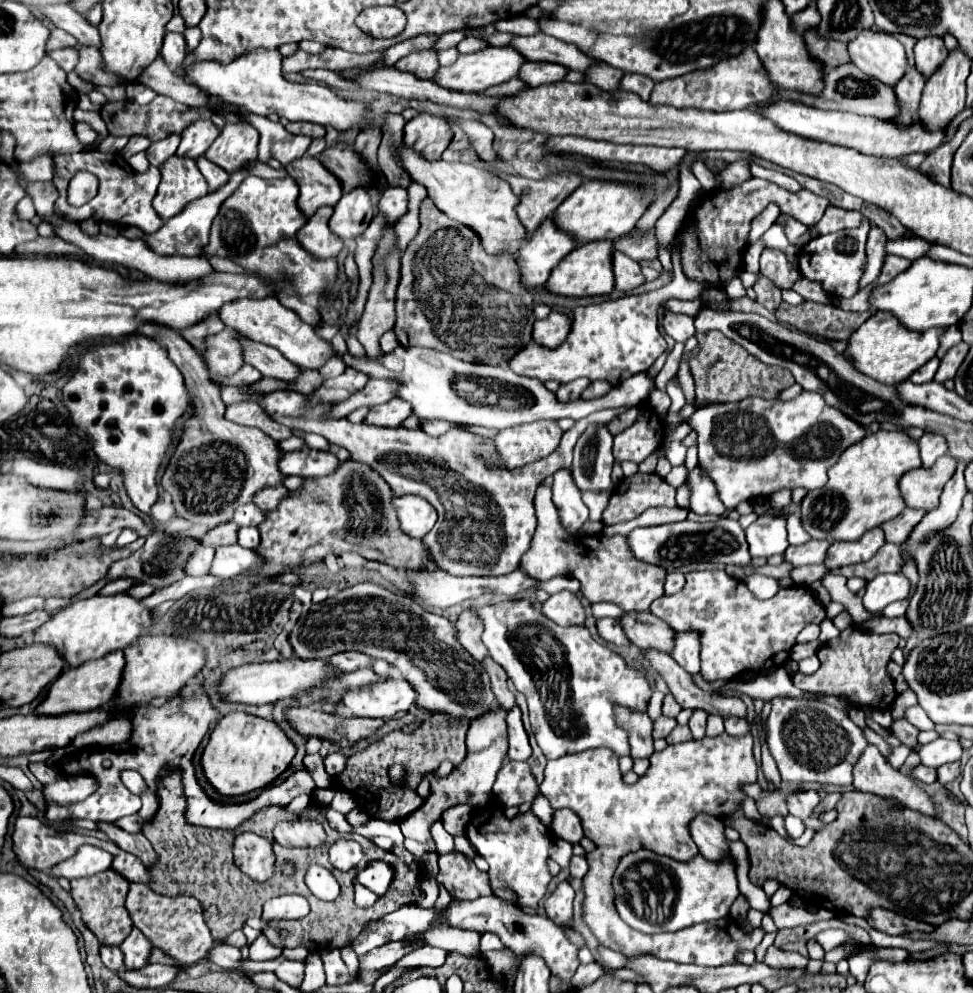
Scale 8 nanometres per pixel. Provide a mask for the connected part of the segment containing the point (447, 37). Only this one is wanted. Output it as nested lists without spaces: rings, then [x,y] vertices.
[[[458,30],[458,32],[448,32],[448,34],[442,34],[440,42],[436,42],[436,50],[444,50],[444,48],[452,48],[456,46],[460,40],[464,38],[464,30]]]

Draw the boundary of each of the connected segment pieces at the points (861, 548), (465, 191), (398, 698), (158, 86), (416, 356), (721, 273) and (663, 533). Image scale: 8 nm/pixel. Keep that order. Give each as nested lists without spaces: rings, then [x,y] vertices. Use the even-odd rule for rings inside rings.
[[[874,528],[874,530],[866,532],[856,542],[832,542],[828,552],[826,552],[824,566],[828,570],[838,570],[838,568],[848,566],[848,564],[866,562],[882,546],[884,546],[884,532],[882,532],[882,528]]]
[[[402,146],[402,164],[414,182],[422,182],[422,186],[426,186],[428,196],[448,218],[466,224],[478,232],[478,236],[482,238],[482,246],[490,254],[500,254],[502,250],[508,250],[516,258],[520,242],[526,238],[526,230],[522,228],[514,212],[518,196],[502,178],[494,176],[488,170],[482,170],[476,164],[450,164],[444,160],[428,162],[408,146]]]
[[[390,678],[374,686],[352,690],[344,696],[344,704],[354,712],[354,716],[370,718],[392,718],[404,714],[414,700],[416,690],[410,682],[404,682],[404,678]]]
[[[158,56],[150,66],[146,66],[140,72],[138,82],[156,90],[158,94],[166,94],[182,104],[188,104],[188,106],[198,106],[198,108],[210,106],[208,96],[192,82],[186,82],[182,76],[174,74],[174,70],[170,70],[166,66],[162,56]]]
[[[398,346],[390,354],[384,354],[376,360],[368,360],[366,356],[352,358],[344,354],[344,362],[346,366],[364,372],[370,378],[398,378],[402,382],[402,390],[398,390],[396,396],[410,400],[414,406],[414,414],[426,420],[438,418],[502,430],[538,420],[580,420],[592,412],[606,410],[604,396],[594,400],[572,400],[564,404],[540,380],[518,376],[504,366],[456,360],[450,354],[428,348]]]
[[[752,178],[742,186],[742,190],[715,190],[706,194],[706,198],[698,204],[694,210],[694,216],[690,222],[686,222],[684,230],[680,232],[684,244],[682,244],[682,268],[684,274],[690,280],[700,280],[706,286],[718,286],[728,282],[730,278],[738,276],[738,268],[742,262],[738,262],[738,252],[744,252],[748,244],[748,232],[750,232],[750,222],[752,218],[766,208],[766,204],[776,202],[782,212],[798,218],[802,224],[814,224],[822,218],[828,200],[822,196],[816,196],[810,190],[798,190],[798,192],[788,192],[768,180],[762,178]],[[708,264],[722,264],[726,270],[706,270]]]
[[[722,516],[716,522],[672,522],[652,528],[636,528],[628,534],[630,548],[638,560],[664,566],[668,572],[692,562],[714,562],[714,564],[750,564],[752,556],[744,536],[744,528],[738,520]]]

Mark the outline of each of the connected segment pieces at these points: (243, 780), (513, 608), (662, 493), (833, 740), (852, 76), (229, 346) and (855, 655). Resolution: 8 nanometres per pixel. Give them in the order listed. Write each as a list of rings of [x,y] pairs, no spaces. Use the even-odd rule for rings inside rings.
[[[228,712],[214,726],[210,740],[202,754],[202,768],[210,784],[224,796],[240,796],[270,784],[282,774],[296,754],[294,742],[284,730],[266,718],[258,718],[246,712]]]
[[[504,600],[498,604],[472,608],[472,612],[484,624],[482,642],[486,644],[490,656],[506,670],[516,690],[524,692],[528,700],[532,732],[548,760],[594,748],[608,748],[616,756],[630,754],[626,732],[614,722],[612,704],[620,702],[632,704],[632,708],[646,708],[652,692],[642,670],[626,666],[626,662],[616,652],[592,640],[590,632],[584,626],[558,626],[556,622],[542,616],[540,610],[534,610],[528,600]]]
[[[636,472],[616,488],[602,520],[606,526],[628,522],[652,506],[676,506],[676,488],[656,474]]]
[[[772,698],[772,712],[766,718],[766,744],[778,764],[782,780],[792,784],[818,782],[834,786],[852,784],[852,768],[868,746],[862,730],[848,714],[816,700]]]
[[[840,64],[836,68],[832,68],[830,72],[826,72],[824,82],[826,82],[824,94],[820,98],[814,98],[814,96],[810,98],[812,106],[826,108],[826,110],[848,110],[848,112],[854,112],[854,114],[880,116],[880,118],[896,118],[900,114],[900,106],[896,102],[894,86],[888,86],[880,80],[876,82],[876,78],[864,74],[854,64]]]
[[[222,330],[218,334],[206,336],[206,348],[202,352],[202,358],[210,370],[210,374],[216,376],[232,376],[244,362],[242,362],[242,352],[232,338],[230,330]]]
[[[850,626],[840,632],[838,638],[822,644],[818,650],[820,658],[820,670],[806,676],[796,674],[792,682],[806,692],[824,692],[824,694],[836,694],[846,696],[852,706],[858,708],[886,708],[890,710],[894,704],[894,680],[886,672],[886,664],[890,662],[892,650],[898,646],[898,634],[872,634],[862,628]]]

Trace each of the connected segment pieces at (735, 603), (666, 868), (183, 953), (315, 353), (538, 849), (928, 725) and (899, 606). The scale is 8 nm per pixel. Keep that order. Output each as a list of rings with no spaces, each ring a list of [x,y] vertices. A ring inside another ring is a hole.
[[[706,570],[706,572],[690,572],[686,574],[686,586],[672,596],[660,596],[652,602],[650,612],[668,622],[674,630],[696,630],[700,634],[700,674],[704,680],[734,680],[742,676],[742,672],[760,672],[778,668],[784,660],[790,658],[790,650],[796,644],[796,636],[808,624],[820,624],[826,618],[826,610],[820,602],[816,602],[814,594],[806,586],[790,586],[778,590],[770,600],[756,600],[746,584],[740,578],[728,576],[724,570]]]
[[[640,848],[620,860],[612,886],[622,920],[644,934],[676,932],[684,926],[724,918],[740,894],[736,882],[736,862],[730,852],[718,862],[706,860],[702,854],[696,854],[688,862],[680,862]]]
[[[130,884],[130,892],[126,898],[126,908],[130,912],[130,918],[134,926],[156,946],[162,948],[166,954],[180,960],[182,966],[192,964],[198,958],[204,958],[208,954],[208,948],[214,944],[214,938],[210,936],[210,930],[204,926],[202,908],[196,898],[190,896],[160,896],[152,892],[144,884]]]
[[[276,296],[238,298],[238,300],[232,300],[232,302],[226,302],[224,306],[220,306],[220,310],[216,314],[228,328],[238,330],[240,334],[248,336],[254,342],[274,346],[290,362],[298,364],[302,370],[304,368],[320,368],[332,354],[332,344],[326,342],[324,338],[320,338],[310,324],[302,322],[294,310],[282,306]]]
[[[502,808],[478,810],[468,826],[468,840],[472,846],[486,858],[490,864],[490,888],[492,894],[508,904],[538,908],[538,902],[544,898],[550,882],[550,872],[546,868],[550,830],[540,822],[532,812],[518,814],[512,820],[502,814]],[[472,836],[472,838],[470,838]]]
[[[920,706],[906,708],[904,718],[906,718],[908,722],[912,722],[918,730],[934,730],[934,722],[928,718],[928,714],[926,714]]]
[[[898,600],[898,602],[892,602],[884,608],[884,616],[888,618],[894,618],[894,616],[904,616],[908,610],[908,600]]]

